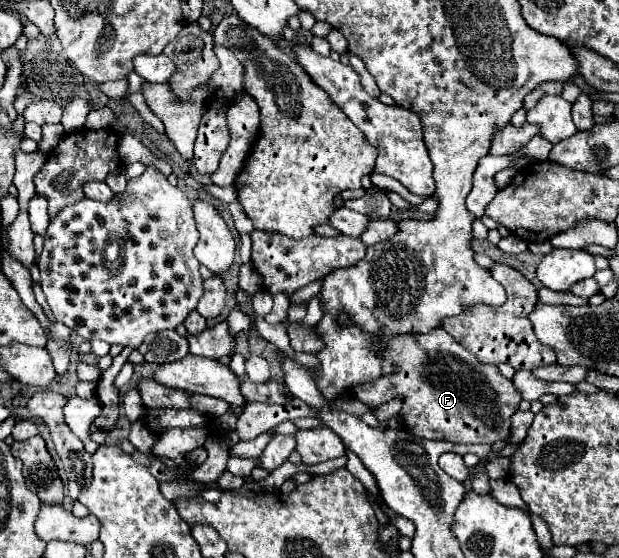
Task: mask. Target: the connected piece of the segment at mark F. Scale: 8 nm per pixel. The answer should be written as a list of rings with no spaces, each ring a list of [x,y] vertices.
[[[435,328],[423,336],[393,336],[393,340],[381,340],[381,348],[385,348],[385,376],[353,388],[353,396],[359,402],[377,408],[399,396],[403,400],[399,414],[405,420],[405,428],[415,436],[429,440],[445,440],[453,444],[495,444],[509,436],[511,416],[521,402],[521,394],[511,380],[501,376],[497,366],[481,364],[443,328]]]

